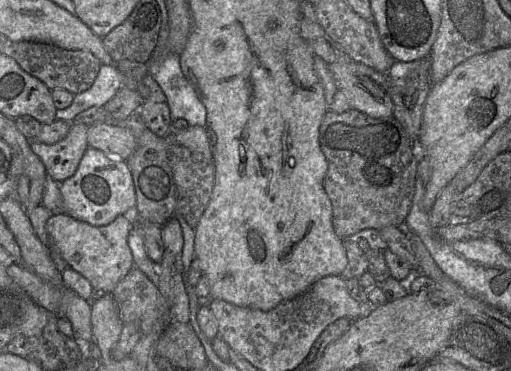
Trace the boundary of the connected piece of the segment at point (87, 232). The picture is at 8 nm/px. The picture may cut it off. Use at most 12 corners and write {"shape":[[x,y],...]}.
{"shape":[[64,213],[46,231],[52,258],[112,293],[134,266],[121,215],[93,226]]}

